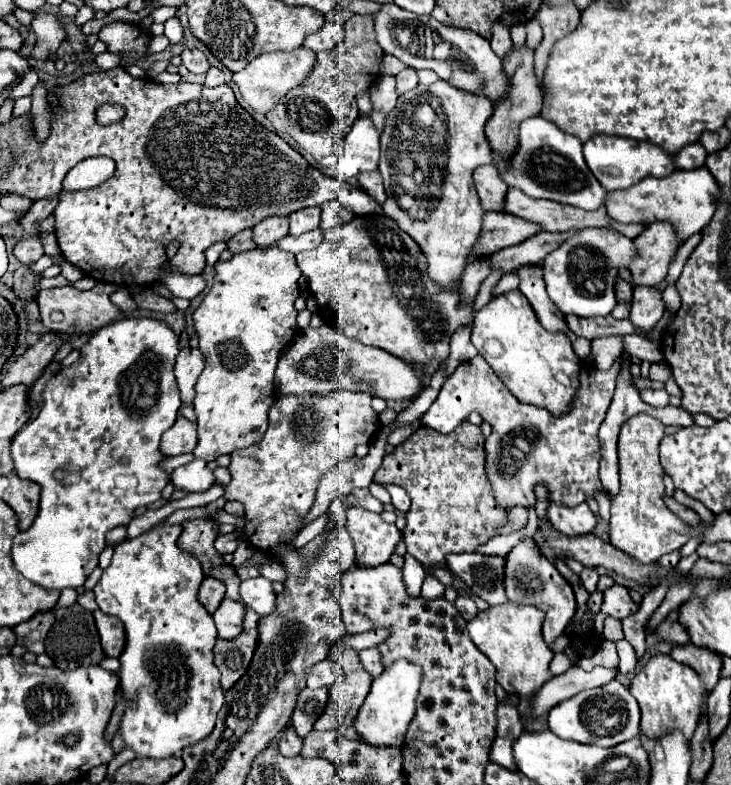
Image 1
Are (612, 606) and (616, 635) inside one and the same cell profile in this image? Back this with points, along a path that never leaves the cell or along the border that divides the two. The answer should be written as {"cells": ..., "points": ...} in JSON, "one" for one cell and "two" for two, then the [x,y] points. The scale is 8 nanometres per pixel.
{"cells":"two","points":[[601,636],[604,630],[604,621],[608,617],[622,621]]}

